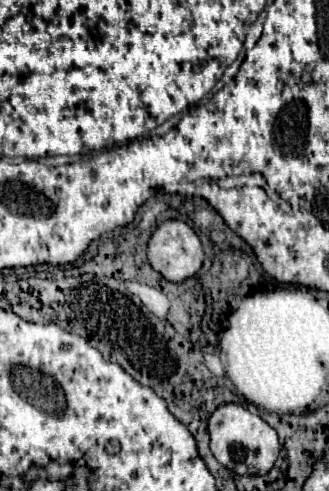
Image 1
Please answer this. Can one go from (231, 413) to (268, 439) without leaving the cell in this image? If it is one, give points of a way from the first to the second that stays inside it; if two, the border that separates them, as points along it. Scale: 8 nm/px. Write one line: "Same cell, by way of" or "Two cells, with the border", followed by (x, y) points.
Same cell, by way of (261, 439)

